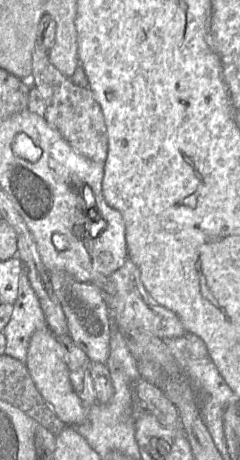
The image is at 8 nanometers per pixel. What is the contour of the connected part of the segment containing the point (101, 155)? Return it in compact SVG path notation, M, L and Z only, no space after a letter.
M38 28L38 37L32 53L32 79L30 80L30 86L36 88L44 100L46 111L43 117L48 124L55 128L79 154L91 161L104 163L108 155L108 137L102 109L89 87L82 88L75 85L50 62L48 51L41 43L40 28Z

